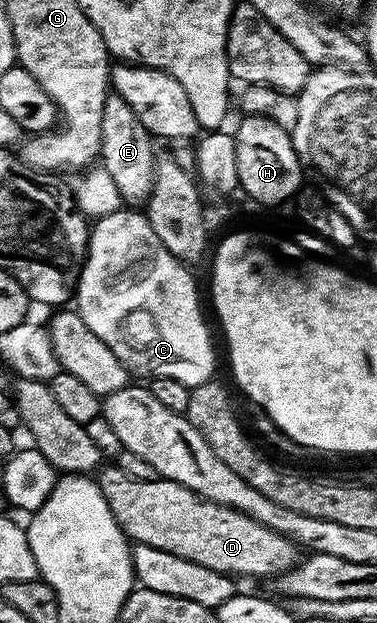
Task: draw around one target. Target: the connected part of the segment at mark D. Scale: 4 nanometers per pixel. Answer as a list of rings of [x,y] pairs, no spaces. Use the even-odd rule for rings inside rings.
[[[113,466],[103,467],[97,473],[96,483],[104,494],[116,522],[134,544],[147,544],[156,550],[164,550],[168,554],[188,558],[192,562],[208,566],[208,570],[224,572],[235,578],[241,576],[273,578],[279,576],[281,572],[287,572],[300,559],[299,545],[284,534],[256,522],[248,514],[238,512],[235,508],[206,500],[200,494],[188,490],[188,486],[180,486],[176,482],[161,478],[156,480],[132,478],[124,474],[124,470]]]

